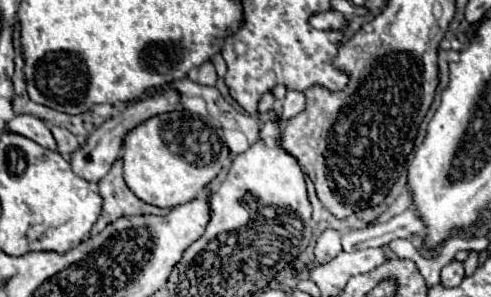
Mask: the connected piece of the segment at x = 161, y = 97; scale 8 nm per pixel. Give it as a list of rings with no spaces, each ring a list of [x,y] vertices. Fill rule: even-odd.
[[[168,91],[168,93],[158,93],[156,97],[150,97],[150,99],[144,99],[144,101],[138,101],[138,103],[132,103],[128,105],[118,117],[112,117],[108,121],[104,121],[104,125],[100,125],[94,133],[88,135],[86,143],[78,147],[78,151],[72,153],[72,171],[76,175],[80,175],[82,179],[86,181],[100,181],[112,167],[112,163],[120,157],[122,153],[122,145],[124,145],[124,139],[126,135],[138,127],[138,123],[144,123],[146,119],[152,119],[154,115],[160,115],[160,113],[168,113],[168,111],[174,111],[180,107],[180,95],[174,93],[174,91]]]

